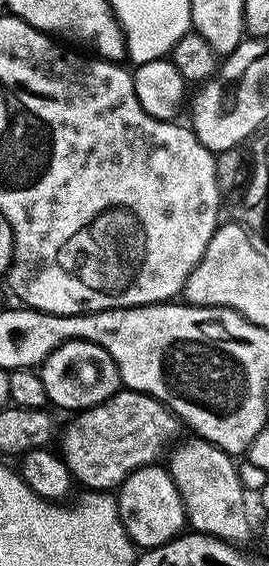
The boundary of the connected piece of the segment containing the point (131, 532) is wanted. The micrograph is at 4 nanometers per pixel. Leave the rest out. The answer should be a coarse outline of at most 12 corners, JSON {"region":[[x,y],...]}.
{"region":[[166,467],[138,468],[117,492],[131,543],[156,548],[187,524]]}

